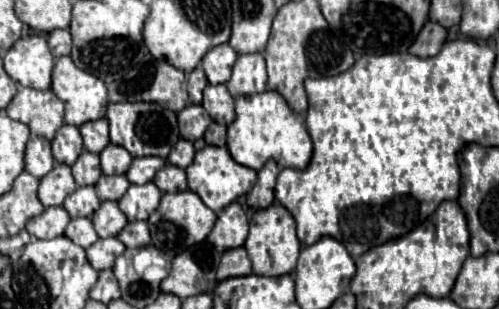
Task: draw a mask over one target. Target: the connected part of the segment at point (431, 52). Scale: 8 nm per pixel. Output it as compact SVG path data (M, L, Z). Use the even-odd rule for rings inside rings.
M428 20L424 24L424 28L420 30L420 34L416 36L414 44L408 48L408 52L418 56L418 58L436 56L440 52L440 48L442 48L444 40L446 40L446 30L440 24Z

